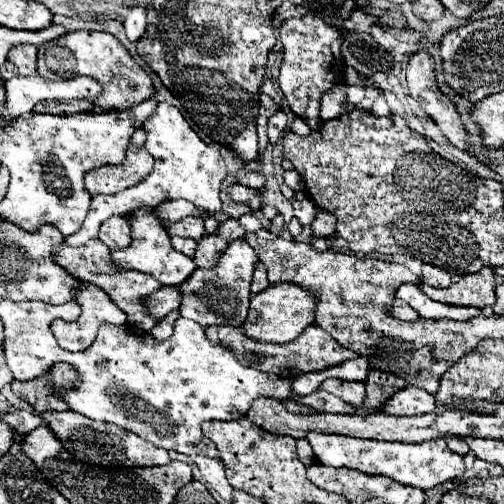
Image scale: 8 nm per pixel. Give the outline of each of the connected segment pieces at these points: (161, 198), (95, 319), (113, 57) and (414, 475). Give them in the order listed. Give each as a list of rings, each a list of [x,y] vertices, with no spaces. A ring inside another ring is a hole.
[[[157,102],[155,112],[143,122],[143,130],[147,134],[145,150],[155,158],[155,168],[143,182],[139,182],[137,186],[133,186],[129,190],[123,190],[121,194],[115,194],[115,196],[101,194],[101,196],[93,198],[89,214],[81,226],[81,230],[75,232],[73,236],[65,238],[67,246],[71,246],[71,248],[85,246],[91,238],[97,236],[99,226],[111,216],[125,216],[135,210],[153,210],[155,206],[169,202],[169,200],[183,198],[183,200],[193,202],[197,208],[203,208],[209,212],[221,210],[219,188],[227,176],[225,158],[219,154],[217,148],[205,144],[195,134],[195,130],[183,118],[181,110],[167,102]]]
[[[83,284],[79,296],[75,298],[81,304],[81,316],[73,322],[57,319],[51,324],[51,330],[65,350],[85,350],[97,338],[101,324],[125,324],[127,314],[117,308],[117,304],[97,286]]]
[[[77,30],[65,38],[57,38],[39,46],[37,74],[51,80],[67,80],[81,74],[97,78],[103,84],[103,92],[99,98],[93,100],[93,104],[107,110],[127,110],[137,102],[147,100],[153,90],[149,74],[129,56],[125,46],[107,32]]]
[[[307,434],[307,440],[320,464],[335,468],[355,468],[367,474],[385,474],[401,484],[410,485],[423,491],[435,488],[447,480],[461,480],[465,474],[463,456],[451,452],[445,440],[429,440],[421,444],[403,442],[381,442],[381,440],[359,440],[349,436],[325,436]]]

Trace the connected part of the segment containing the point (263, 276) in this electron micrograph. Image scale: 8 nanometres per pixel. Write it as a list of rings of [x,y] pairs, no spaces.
[[[261,262],[255,266],[255,274],[253,274],[253,282],[251,282],[251,292],[253,294],[261,294],[265,288],[269,286],[267,282],[267,270],[265,266],[261,266]]]

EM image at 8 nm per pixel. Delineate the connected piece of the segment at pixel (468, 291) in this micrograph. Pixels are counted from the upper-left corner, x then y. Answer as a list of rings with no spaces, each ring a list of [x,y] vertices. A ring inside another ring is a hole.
[[[483,268],[477,274],[453,276],[449,288],[431,288],[421,284],[425,294],[437,302],[455,304],[455,306],[493,306],[495,302],[495,278],[491,268]]]

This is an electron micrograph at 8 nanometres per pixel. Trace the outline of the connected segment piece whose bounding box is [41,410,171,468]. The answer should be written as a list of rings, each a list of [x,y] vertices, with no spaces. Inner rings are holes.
[[[49,412],[41,414],[49,422],[49,428],[57,434],[61,444],[81,462],[99,464],[99,466],[113,466],[113,468],[131,468],[131,466],[163,466],[171,462],[169,454],[151,442],[145,442],[141,436],[131,434],[119,426],[113,426],[109,422],[97,422],[91,418],[85,418],[77,412]]]

